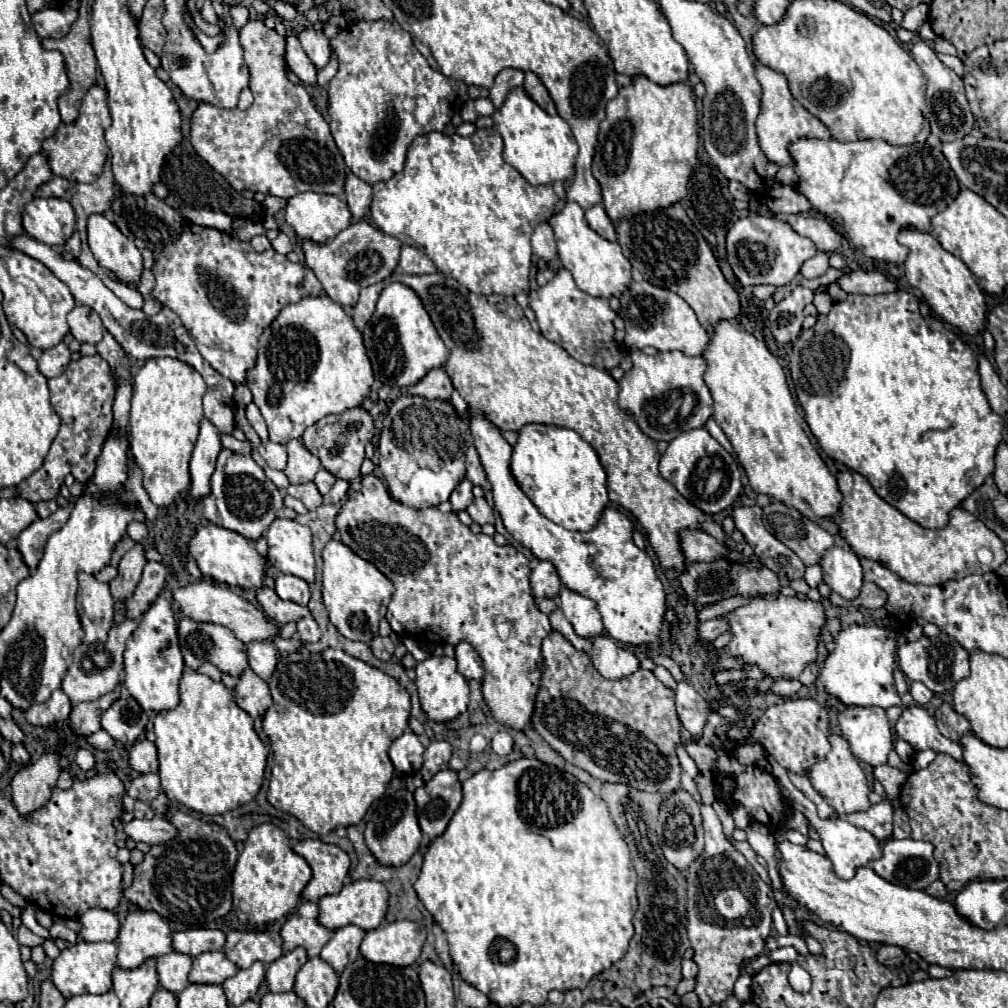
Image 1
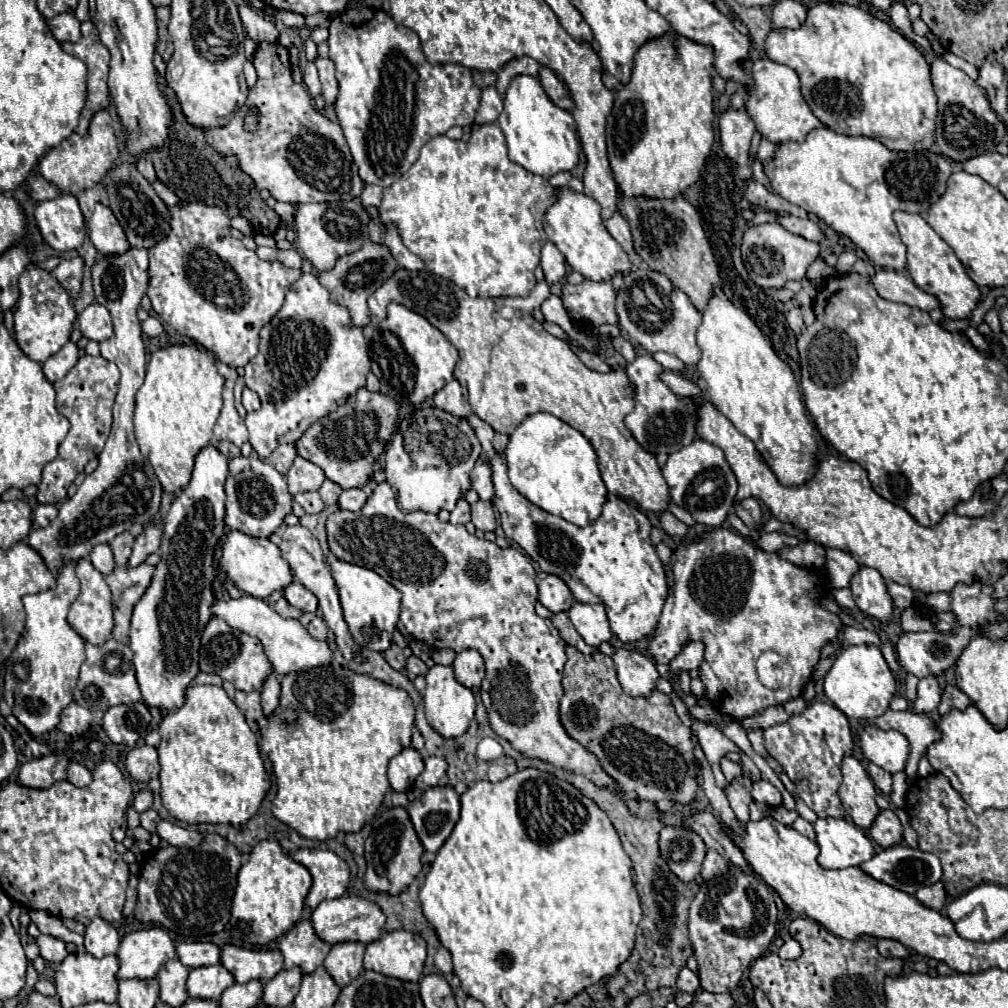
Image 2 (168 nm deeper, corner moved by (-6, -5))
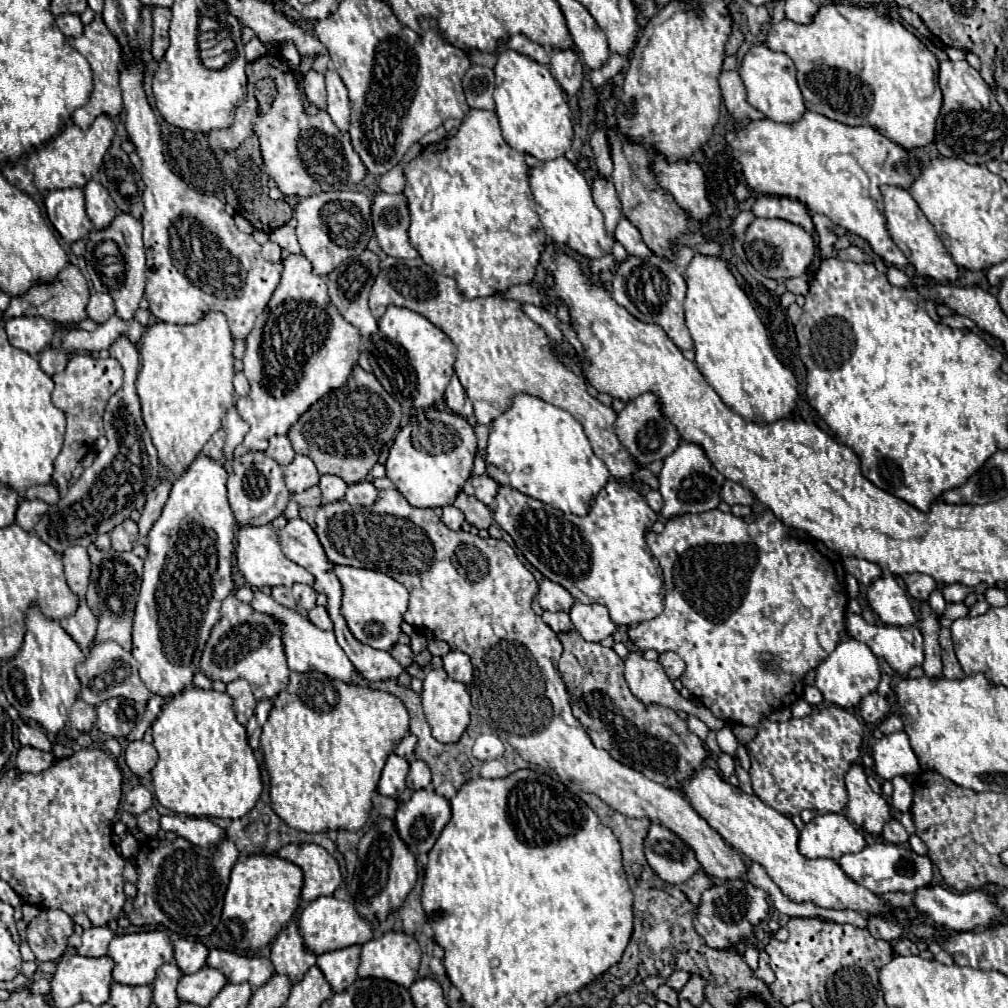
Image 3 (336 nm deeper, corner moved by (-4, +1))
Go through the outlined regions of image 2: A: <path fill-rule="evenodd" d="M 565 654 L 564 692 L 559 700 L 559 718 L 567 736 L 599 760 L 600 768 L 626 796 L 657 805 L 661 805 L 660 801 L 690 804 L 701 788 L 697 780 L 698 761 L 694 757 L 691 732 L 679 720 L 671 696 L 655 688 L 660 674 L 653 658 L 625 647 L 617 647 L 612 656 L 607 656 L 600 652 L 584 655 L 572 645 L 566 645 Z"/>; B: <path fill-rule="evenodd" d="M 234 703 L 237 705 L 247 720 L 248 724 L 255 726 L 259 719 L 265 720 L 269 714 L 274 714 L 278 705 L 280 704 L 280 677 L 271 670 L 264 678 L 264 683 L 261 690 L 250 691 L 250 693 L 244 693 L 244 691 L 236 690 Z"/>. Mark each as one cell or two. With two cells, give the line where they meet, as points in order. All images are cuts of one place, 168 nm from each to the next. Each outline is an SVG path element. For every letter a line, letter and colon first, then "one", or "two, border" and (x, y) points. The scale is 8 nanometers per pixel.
A: two, border (611, 656), (616, 679), (628, 694), (647, 696), (654, 687)
B: two, border (260, 690), (261, 707), (267, 716)

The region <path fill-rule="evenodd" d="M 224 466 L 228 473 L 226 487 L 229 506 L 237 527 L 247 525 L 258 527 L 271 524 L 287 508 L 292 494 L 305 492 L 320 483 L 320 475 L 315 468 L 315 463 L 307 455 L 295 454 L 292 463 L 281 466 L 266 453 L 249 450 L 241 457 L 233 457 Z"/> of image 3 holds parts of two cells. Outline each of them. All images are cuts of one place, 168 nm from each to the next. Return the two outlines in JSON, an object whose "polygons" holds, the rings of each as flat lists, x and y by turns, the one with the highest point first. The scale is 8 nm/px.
{"polygons":[[[248,451,245,455,232,458,224,464,228,473,227,492,229,506,233,512,237,527,271,524,279,517,292,498,292,493,286,487,284,466,275,459,268,457,262,451]],[[295,454,293,462,284,466,284,478,286,487,292,494,305,492,320,483,320,475,315,463,307,455,301,454]]]}

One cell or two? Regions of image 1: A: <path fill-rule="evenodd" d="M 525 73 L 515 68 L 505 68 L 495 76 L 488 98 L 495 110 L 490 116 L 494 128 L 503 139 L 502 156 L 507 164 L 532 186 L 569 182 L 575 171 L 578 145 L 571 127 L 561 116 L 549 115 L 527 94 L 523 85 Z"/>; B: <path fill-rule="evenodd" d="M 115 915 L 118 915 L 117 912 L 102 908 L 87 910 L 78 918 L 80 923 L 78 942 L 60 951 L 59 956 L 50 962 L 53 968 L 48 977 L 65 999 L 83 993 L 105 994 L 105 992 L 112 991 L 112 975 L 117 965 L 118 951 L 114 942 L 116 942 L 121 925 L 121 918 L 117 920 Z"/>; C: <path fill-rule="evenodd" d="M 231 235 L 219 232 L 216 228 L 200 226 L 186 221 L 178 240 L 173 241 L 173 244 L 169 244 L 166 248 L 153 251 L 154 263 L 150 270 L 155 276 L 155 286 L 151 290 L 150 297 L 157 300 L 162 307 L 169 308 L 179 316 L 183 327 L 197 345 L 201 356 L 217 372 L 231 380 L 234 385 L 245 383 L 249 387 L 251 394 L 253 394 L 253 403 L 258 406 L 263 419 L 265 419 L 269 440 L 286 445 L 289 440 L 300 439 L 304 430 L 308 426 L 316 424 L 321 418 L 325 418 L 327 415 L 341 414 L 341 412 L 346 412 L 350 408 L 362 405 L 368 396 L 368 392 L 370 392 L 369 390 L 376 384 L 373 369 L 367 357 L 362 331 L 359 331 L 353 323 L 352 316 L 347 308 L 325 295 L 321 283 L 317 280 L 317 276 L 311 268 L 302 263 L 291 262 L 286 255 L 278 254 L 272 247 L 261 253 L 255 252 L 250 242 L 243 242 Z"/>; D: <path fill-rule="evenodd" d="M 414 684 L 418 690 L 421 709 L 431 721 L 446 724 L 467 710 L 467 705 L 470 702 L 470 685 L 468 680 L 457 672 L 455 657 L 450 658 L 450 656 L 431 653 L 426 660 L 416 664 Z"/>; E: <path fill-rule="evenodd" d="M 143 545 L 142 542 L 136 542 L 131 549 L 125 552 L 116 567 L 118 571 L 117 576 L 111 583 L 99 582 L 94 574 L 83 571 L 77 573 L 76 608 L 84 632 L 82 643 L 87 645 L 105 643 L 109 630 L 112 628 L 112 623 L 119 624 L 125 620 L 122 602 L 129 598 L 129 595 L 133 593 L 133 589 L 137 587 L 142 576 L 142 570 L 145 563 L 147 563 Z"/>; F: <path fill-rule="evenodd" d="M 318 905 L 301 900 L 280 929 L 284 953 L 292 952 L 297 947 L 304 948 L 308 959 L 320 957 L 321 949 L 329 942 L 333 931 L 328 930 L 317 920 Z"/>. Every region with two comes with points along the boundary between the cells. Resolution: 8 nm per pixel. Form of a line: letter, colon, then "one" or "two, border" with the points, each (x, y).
A: two, border (521, 85), (514, 87), (504, 97), (502, 104), (495, 108)
B: two, border (79, 938), (89, 942), (111, 941), (113, 943)
C: two, border (324, 295), (305, 295), (278, 312), (258, 336), (254, 363), (245, 374), (245, 383)
D: one
E: two, border (109, 583), (108, 586), (113, 599), (114, 622)
F: one

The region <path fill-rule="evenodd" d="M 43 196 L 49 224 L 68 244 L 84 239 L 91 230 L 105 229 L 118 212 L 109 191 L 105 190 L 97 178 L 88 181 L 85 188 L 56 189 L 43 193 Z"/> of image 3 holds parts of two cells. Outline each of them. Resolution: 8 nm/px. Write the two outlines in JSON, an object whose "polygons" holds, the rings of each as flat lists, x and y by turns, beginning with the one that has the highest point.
{"polygons":[[[95,178,87,182,83,194,86,212,94,225,94,230,105,229,118,212,109,191,105,190,99,179]],[[83,188,56,189,43,196,46,218,66,243,82,240,94,230,86,212]]]}

